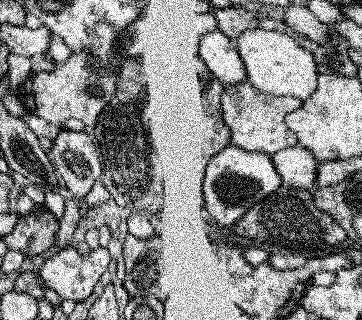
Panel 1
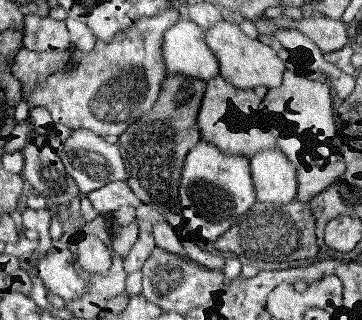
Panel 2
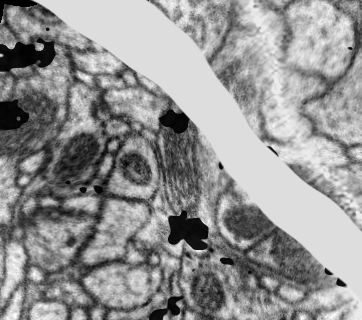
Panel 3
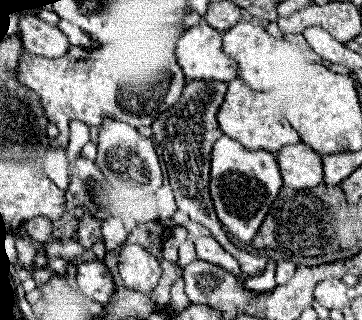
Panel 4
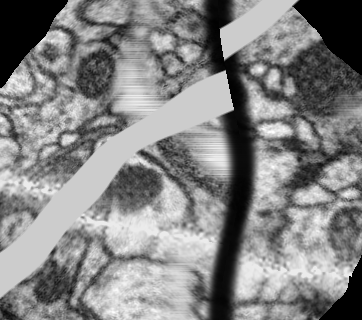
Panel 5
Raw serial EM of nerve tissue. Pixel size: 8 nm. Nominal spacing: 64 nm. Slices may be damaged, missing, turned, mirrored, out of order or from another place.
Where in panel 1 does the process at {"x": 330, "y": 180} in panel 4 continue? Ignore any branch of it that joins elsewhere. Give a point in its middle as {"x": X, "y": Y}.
{"x": 329, "y": 174}

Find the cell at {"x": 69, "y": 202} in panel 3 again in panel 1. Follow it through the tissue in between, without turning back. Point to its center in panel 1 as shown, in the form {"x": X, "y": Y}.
{"x": 54, "y": 202}

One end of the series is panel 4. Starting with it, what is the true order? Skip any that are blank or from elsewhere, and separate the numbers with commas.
4, 2, 5, 1, 3

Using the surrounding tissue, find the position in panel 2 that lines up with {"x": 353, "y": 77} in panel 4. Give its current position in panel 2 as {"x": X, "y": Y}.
{"x": 325, "y": 87}

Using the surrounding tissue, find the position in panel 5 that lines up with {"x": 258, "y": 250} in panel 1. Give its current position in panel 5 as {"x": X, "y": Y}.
{"x": 69, "y": 148}

